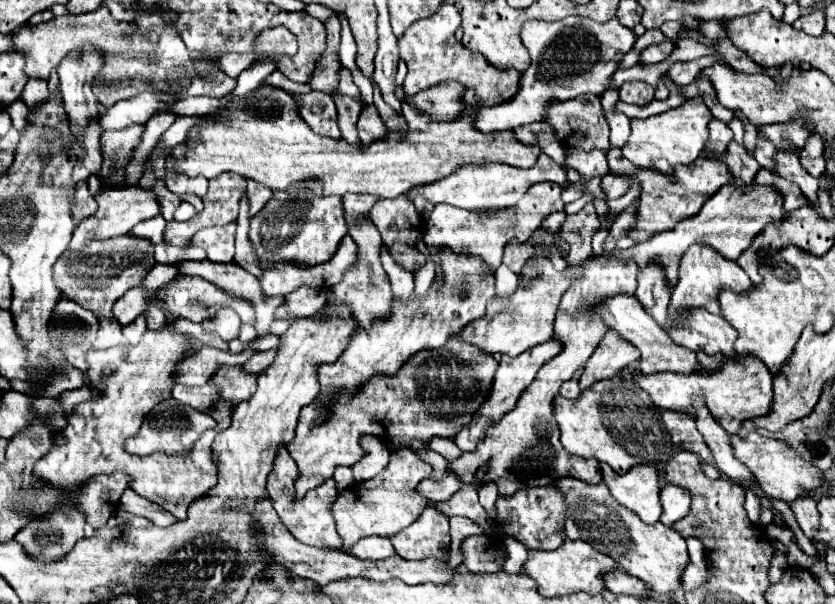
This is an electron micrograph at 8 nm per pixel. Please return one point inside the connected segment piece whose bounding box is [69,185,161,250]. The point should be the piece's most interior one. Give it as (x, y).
(120, 210)

